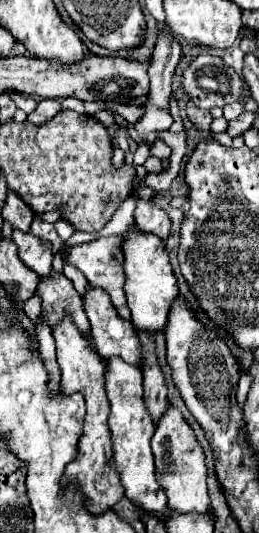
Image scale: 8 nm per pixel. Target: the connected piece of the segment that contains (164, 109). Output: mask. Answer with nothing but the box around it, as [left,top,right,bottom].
[134,33,182,165]

